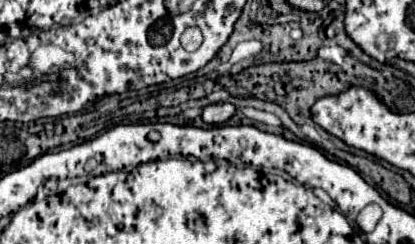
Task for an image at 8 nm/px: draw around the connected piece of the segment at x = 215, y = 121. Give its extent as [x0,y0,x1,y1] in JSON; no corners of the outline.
[201,103,235,125]

